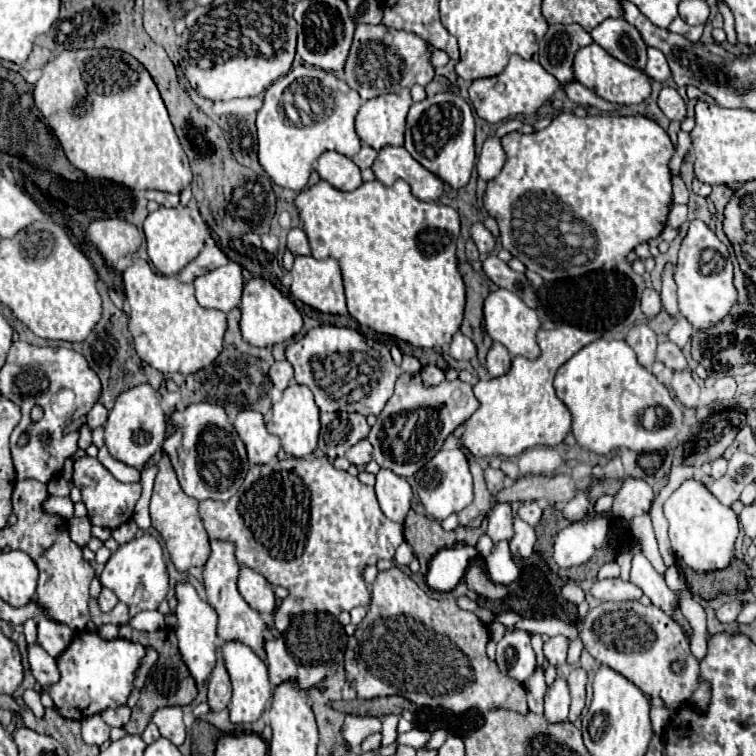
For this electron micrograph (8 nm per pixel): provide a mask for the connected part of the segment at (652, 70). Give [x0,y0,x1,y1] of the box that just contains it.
[646,48,670,82]

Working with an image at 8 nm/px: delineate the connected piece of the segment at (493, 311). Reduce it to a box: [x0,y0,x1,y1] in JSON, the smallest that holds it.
[484,288,540,360]

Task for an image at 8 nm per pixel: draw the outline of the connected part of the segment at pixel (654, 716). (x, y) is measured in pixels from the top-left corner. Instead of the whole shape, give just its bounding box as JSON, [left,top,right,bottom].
[650,706,672,734]

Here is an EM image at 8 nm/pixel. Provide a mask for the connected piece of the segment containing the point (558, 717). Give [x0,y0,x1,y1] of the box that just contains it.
[544,678,570,722]

